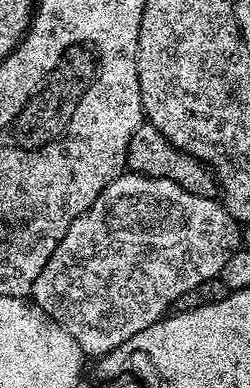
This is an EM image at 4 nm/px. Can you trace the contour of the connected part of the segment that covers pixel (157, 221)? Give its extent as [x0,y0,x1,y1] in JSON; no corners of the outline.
[32,171,232,358]

